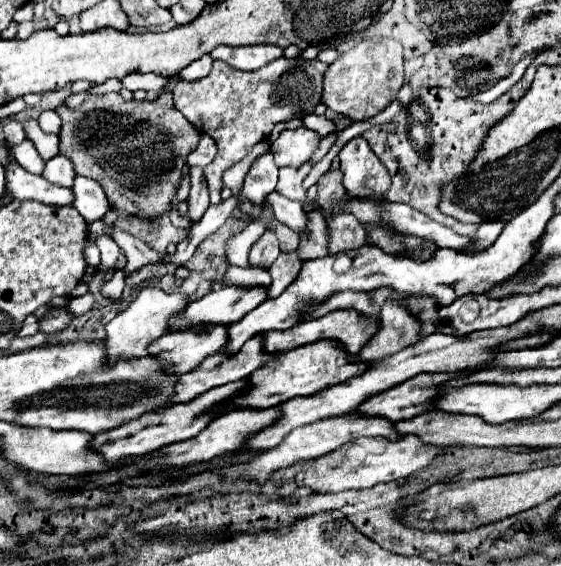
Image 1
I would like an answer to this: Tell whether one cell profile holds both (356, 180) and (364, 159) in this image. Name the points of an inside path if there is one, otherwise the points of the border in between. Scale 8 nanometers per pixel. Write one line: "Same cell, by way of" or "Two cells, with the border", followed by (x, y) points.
Same cell, by way of (361, 169)

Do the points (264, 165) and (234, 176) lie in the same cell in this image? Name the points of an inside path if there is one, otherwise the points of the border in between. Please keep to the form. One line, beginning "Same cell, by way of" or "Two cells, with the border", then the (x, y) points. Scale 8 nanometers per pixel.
Two cells, with the border (246, 177), (248, 171), (250, 170), (250, 167), (252, 166), (252, 163), (256, 160), (256, 157), (263, 155), (265, 152), (269, 152)

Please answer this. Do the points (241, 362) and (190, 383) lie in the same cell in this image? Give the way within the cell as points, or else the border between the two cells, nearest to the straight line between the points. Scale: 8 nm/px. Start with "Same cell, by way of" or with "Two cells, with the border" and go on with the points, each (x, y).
Same cell, by way of (206, 375), (190, 381)

